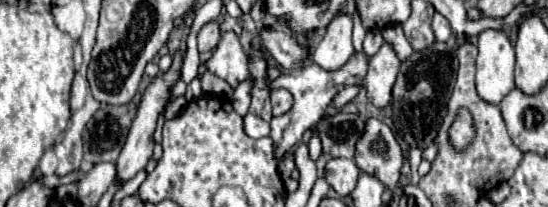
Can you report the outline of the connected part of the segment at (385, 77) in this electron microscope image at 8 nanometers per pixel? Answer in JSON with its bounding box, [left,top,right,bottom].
[364,43,400,107]

